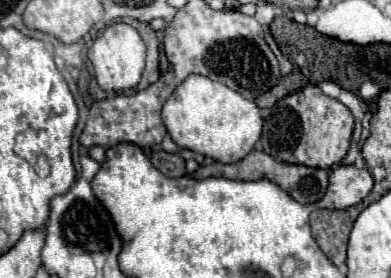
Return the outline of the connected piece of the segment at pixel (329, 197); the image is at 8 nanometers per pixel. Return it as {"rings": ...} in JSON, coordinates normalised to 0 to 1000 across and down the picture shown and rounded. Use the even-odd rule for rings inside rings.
{"rings":[[[862,594],[841,622],[841,673],[811,745],[887,752],[923,730],[954,680],[954,637],[939,608]]]}

